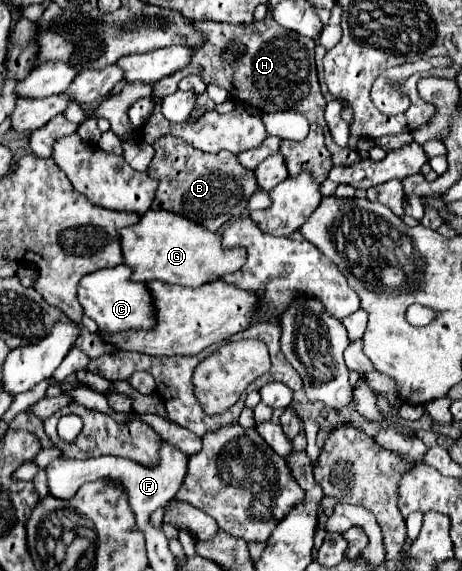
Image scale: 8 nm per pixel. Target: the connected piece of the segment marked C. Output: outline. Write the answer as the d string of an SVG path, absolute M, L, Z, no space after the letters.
M122 264L106 270L98 270L94 274L88 274L82 278L78 286L78 302L84 308L84 314L92 318L98 324L98 330L102 334L110 332L126 332L126 330L154 330L154 324L158 324L156 318L156 306L152 302L152 296L142 282L130 280L132 270Z

